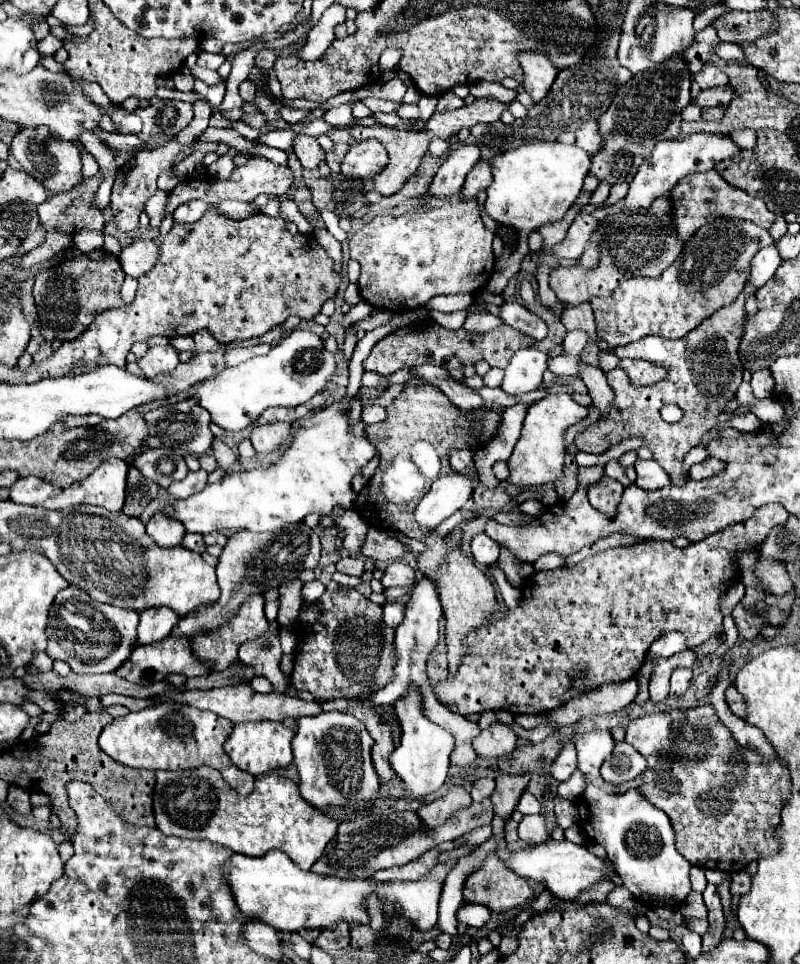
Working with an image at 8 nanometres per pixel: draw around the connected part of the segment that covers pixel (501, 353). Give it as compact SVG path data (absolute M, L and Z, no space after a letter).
M417 320L405 328L395 330L393 334L385 336L375 344L367 360L363 362L363 368L367 372L375 372L379 376L391 376L393 372L409 366L421 366L421 364L435 364L443 366L447 370L453 368L463 368L467 364L475 364L477 360L487 360L489 366L505 368L513 356L513 352L521 348L531 348L535 346L535 340L531 336L521 334L519 330L511 328L509 324L501 324L499 328L483 334L473 334L467 330L445 330L433 320Z

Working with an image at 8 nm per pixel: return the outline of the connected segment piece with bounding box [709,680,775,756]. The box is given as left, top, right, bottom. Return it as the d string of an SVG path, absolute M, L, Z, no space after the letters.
M719 680L719 682L715 684L711 696L709 696L709 698L711 698L711 704L713 704L713 708L715 708L717 716L719 716L719 720L733 732L733 736L737 738L737 742L741 742L741 744L747 746L747 748L755 748L755 750L763 752L765 756L773 756L775 750L773 750L771 742L767 740L767 736L765 736L759 728L749 726L745 720L737 718L737 716L729 710L729 706L727 706L727 702L725 702L725 690L727 690L727 688L729 688L729 680Z

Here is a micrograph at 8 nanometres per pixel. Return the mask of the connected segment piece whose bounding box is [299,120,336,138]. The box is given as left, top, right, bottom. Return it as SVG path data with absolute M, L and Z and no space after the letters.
M313 120L313 122L309 122L305 128L301 128L299 132L305 132L305 134L309 136L318 138L321 134L327 134L327 132L335 129L335 126L327 124L325 120Z

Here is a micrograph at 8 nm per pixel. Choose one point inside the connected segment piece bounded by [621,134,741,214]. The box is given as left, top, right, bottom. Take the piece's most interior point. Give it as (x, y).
(671, 159)

